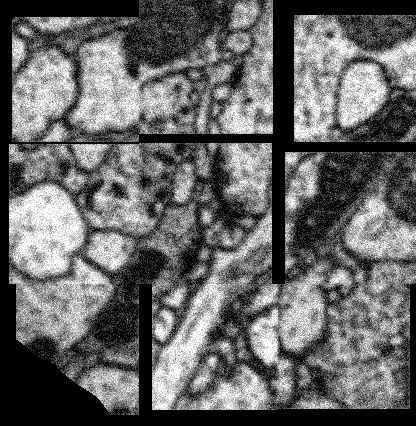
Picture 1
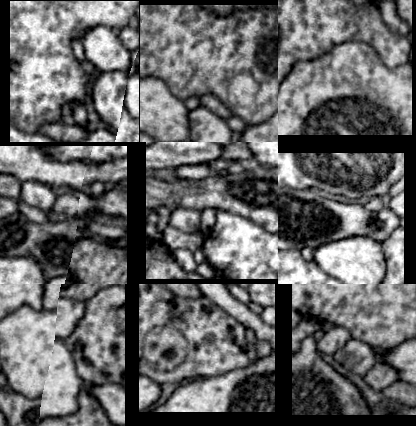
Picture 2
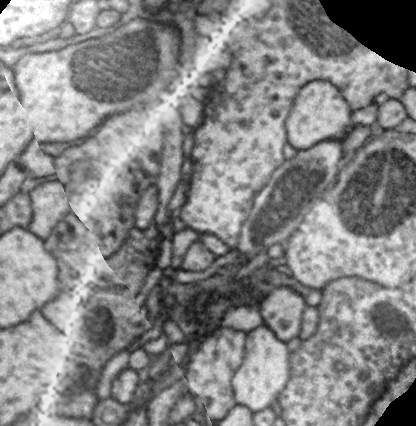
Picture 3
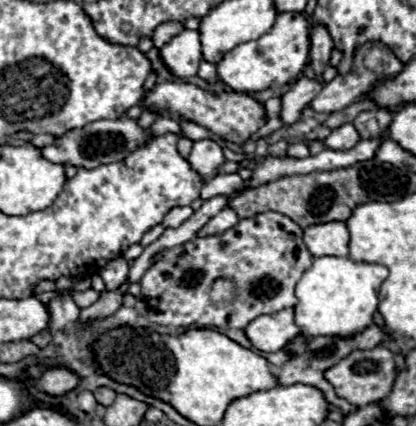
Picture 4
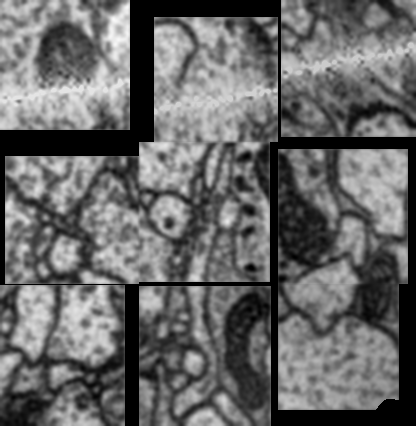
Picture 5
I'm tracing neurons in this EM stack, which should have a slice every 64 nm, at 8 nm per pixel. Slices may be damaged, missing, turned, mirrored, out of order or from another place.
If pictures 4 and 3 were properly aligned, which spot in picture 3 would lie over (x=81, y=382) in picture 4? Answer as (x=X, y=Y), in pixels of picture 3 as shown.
(x=140, y=16)

